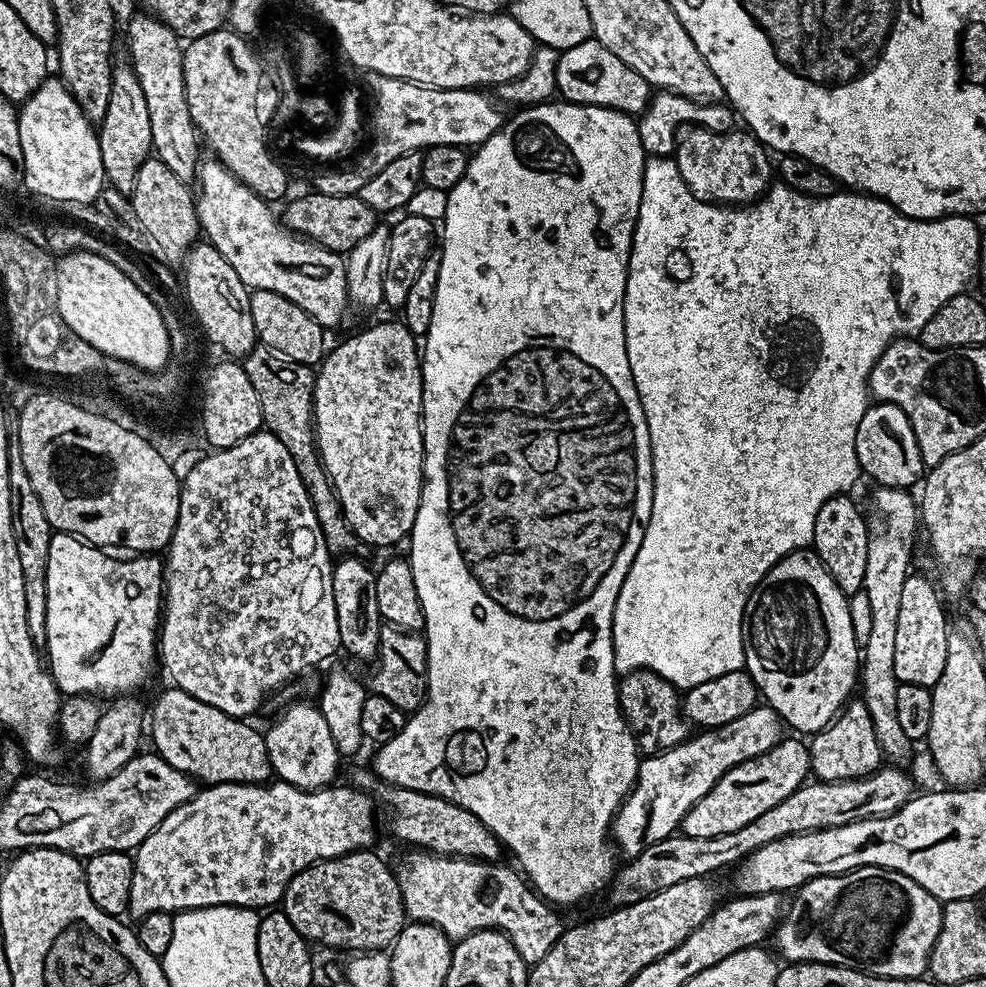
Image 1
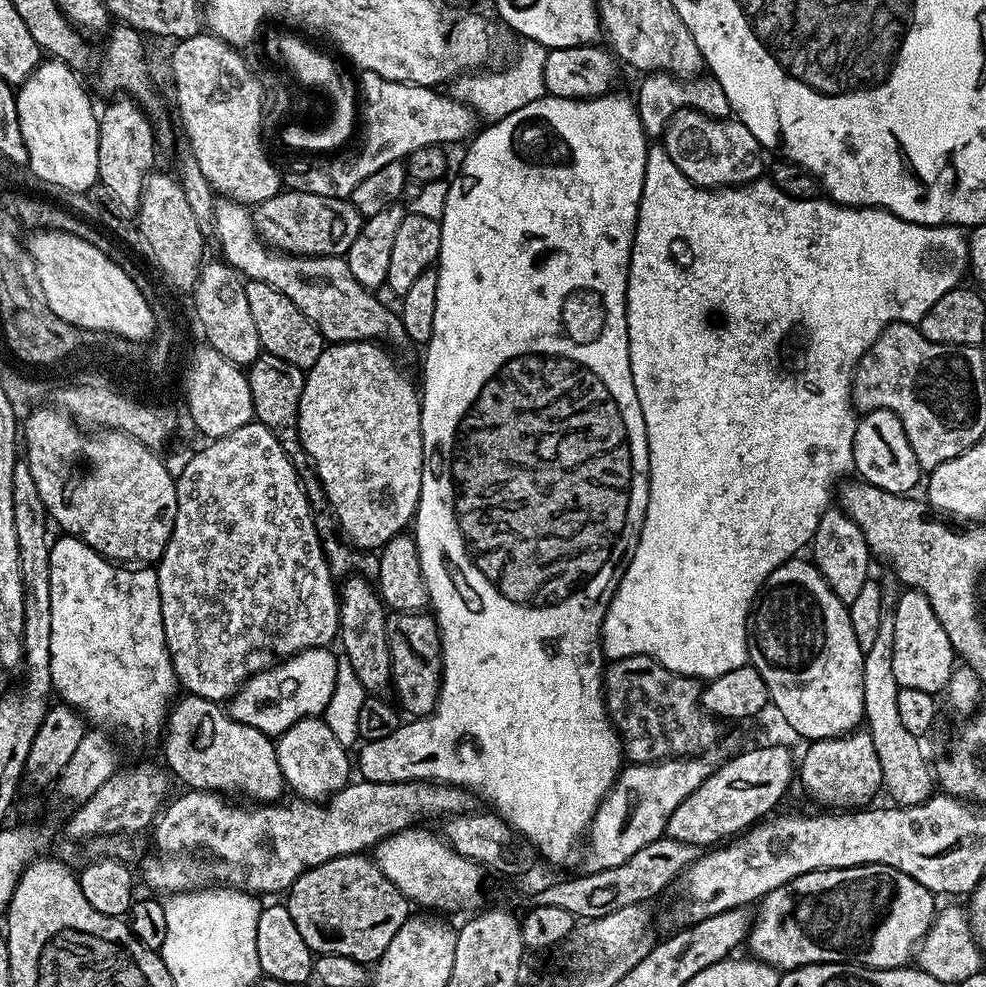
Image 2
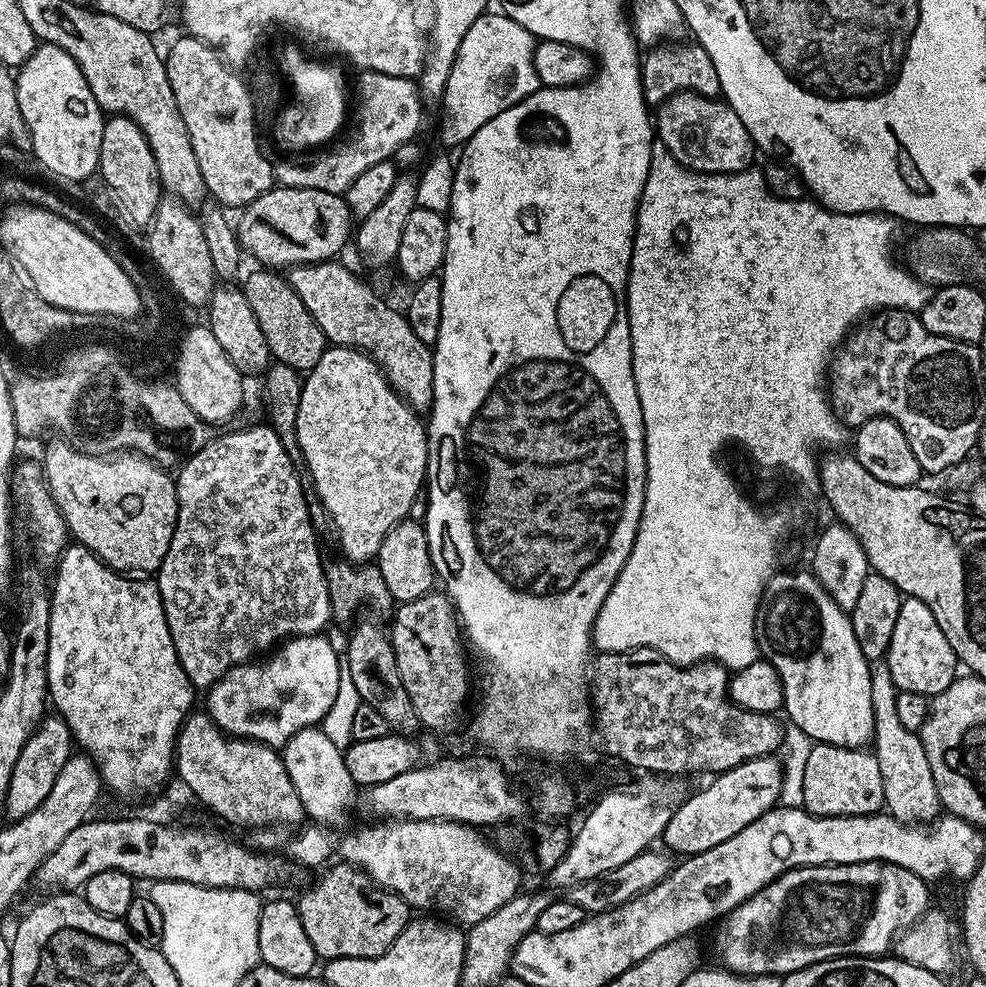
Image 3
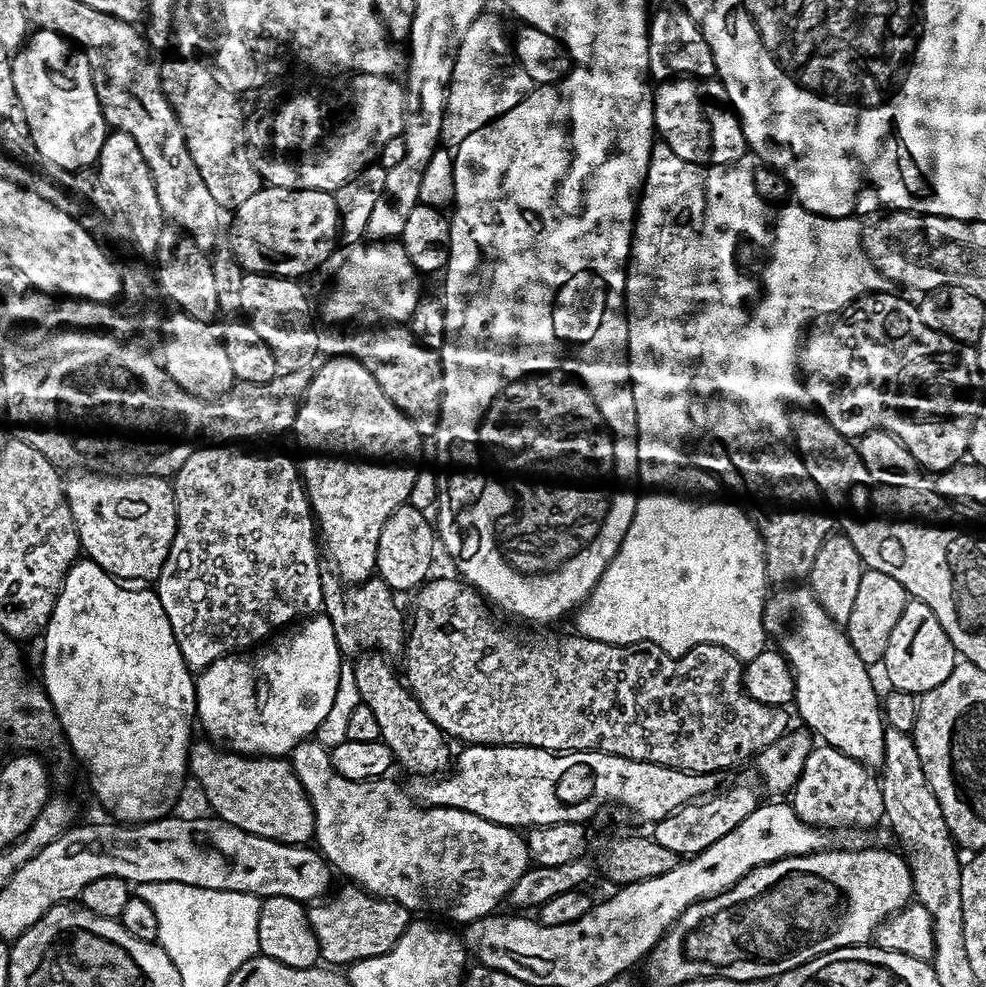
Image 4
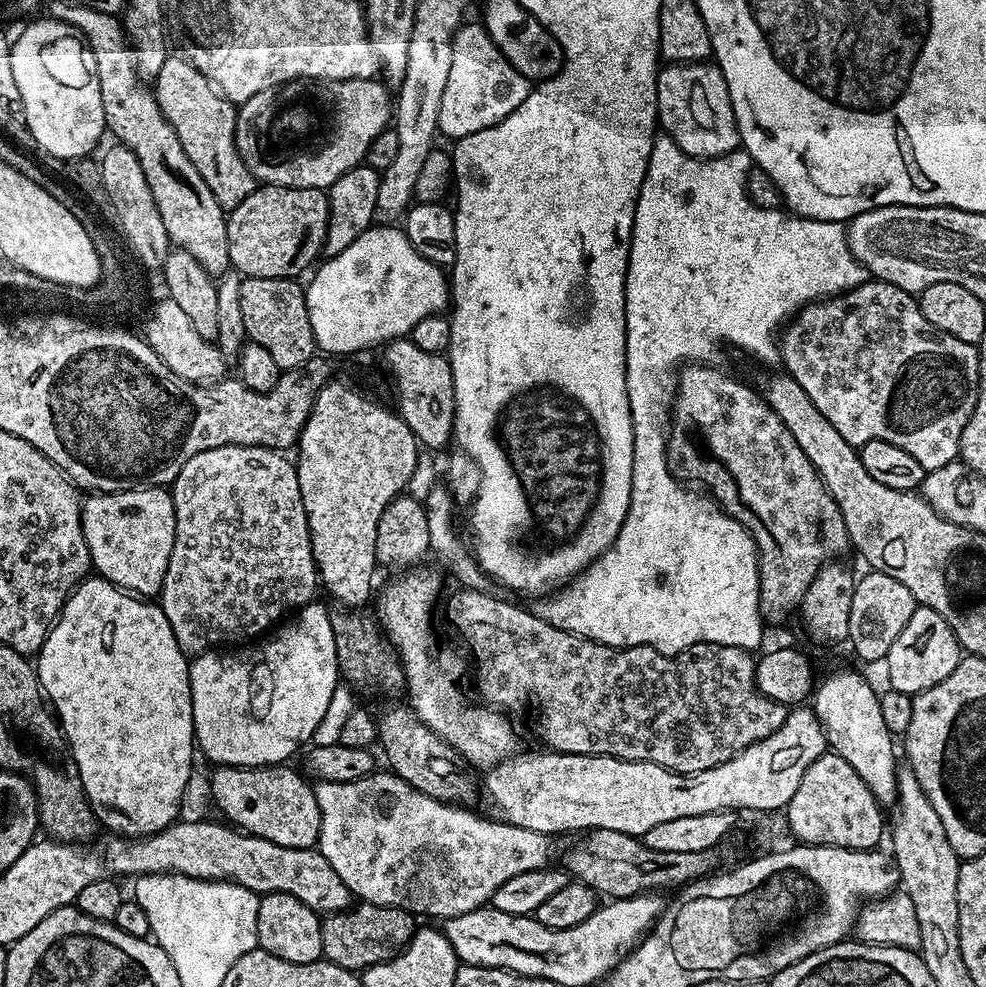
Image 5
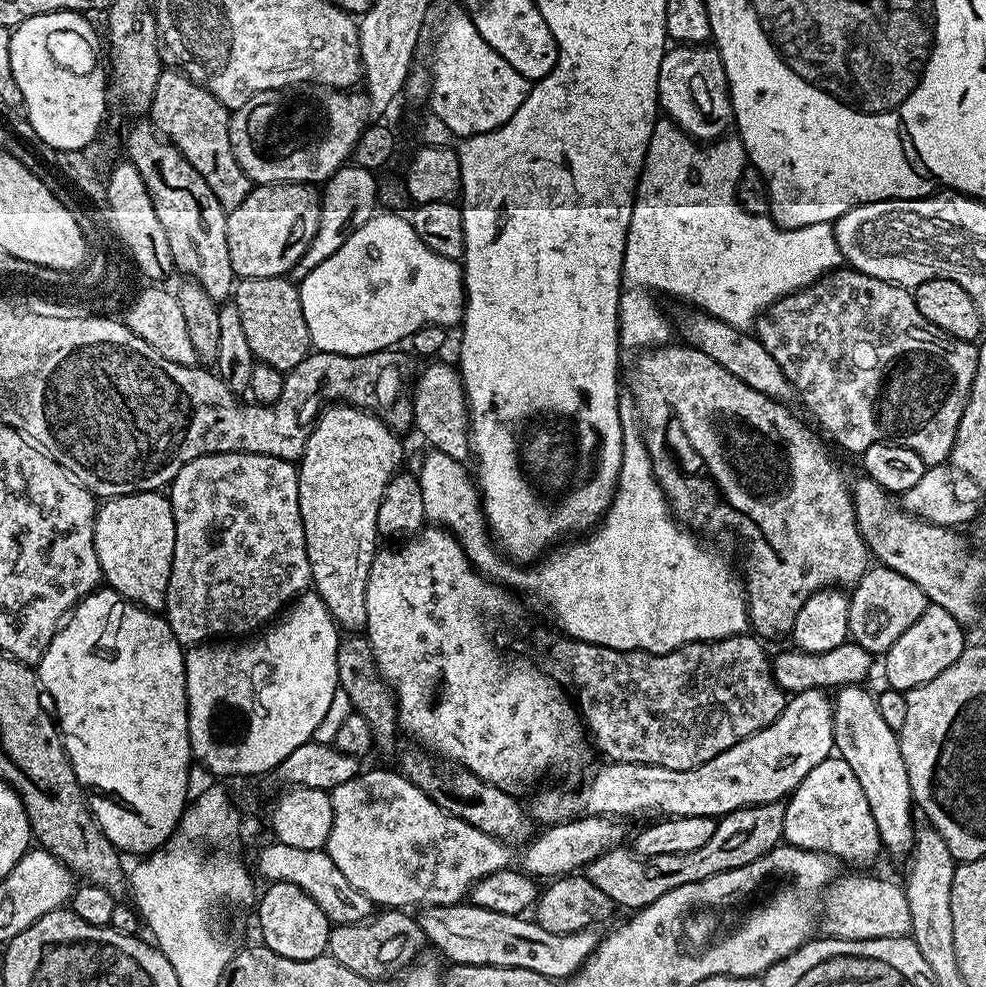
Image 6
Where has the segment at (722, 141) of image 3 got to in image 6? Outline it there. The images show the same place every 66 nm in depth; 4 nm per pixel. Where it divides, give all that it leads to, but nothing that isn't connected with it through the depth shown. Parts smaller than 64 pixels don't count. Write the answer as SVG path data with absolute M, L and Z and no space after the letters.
M672 46L665 51L660 69L658 70L658 94L660 95L659 107L662 109L663 115L672 123L676 124L687 136L692 137L697 142L715 142L725 135L727 128L731 129L734 124L732 114L732 95L728 93L728 79L726 78L726 70L722 66L722 58L720 53L712 46Z

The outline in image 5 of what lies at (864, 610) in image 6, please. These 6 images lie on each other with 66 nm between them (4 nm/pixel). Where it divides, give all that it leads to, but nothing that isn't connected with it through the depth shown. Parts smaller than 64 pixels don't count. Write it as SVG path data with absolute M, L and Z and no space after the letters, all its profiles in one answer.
M871 570L865 571L865 573L865 576L861 575L856 582L854 603L850 606L850 630L848 631L847 643L852 644L853 650L862 659L883 661L888 655L890 646L894 646L894 638L898 638L898 634L902 634L906 622L910 622L910 614L914 614L918 605L914 594L910 594L910 590L906 590L906 586L902 586L902 582L898 582L898 578L890 578L890 574Z

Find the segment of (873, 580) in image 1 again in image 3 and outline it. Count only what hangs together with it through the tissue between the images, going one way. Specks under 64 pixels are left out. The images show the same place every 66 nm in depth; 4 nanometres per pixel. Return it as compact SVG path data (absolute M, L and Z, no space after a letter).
M873 663L871 669L870 702L874 708L874 734L870 744L874 749L874 755L878 758L878 770L882 770L882 778L884 779L884 808L887 815L894 817L895 820L900 820L903 824L931 822L941 815L942 809L938 798L938 786L934 786L934 774L930 770L930 761L926 758L926 750L922 746L919 735L906 730L906 726L902 726L902 721L898 719L896 706L898 689L890 678L887 663Z

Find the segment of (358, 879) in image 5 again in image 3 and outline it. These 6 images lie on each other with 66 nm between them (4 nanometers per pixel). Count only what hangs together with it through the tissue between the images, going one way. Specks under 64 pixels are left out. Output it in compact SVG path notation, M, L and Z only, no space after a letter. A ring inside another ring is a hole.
M313 726L298 730L298 734L290 737L282 745L282 755L286 774L290 774L290 782L294 782L294 790L298 790L298 798L302 798L305 817L317 825L328 828L340 825L341 819L348 812L348 807L351 804L353 807L358 796L358 785L354 782L354 778L350 778L350 770L346 770L342 750L338 746L334 746L334 742L330 742L330 738L326 738L326 734L319 726ZM389 820L371 826L373 828L360 828L341 842L339 840L341 859L355 868L364 869L375 884L399 894L409 909L421 908L421 913L449 916L447 919L457 925L471 926L494 914L494 910L510 902L510 898L521 891L522 872L516 861L497 849L491 839L483 840L473 825L459 824L453 820Z

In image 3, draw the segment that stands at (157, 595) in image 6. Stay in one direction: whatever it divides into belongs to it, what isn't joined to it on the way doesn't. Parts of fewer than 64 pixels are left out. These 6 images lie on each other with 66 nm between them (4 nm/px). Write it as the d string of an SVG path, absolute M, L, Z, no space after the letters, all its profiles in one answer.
M52 438L44 448L42 467L44 481L48 483L58 510L64 515L68 531L79 543L121 574L152 574L159 569L166 558L166 550L170 550L170 538L174 538L178 518L176 481L164 473L167 471L161 465L152 463L138 452L91 456L72 448L62 438Z

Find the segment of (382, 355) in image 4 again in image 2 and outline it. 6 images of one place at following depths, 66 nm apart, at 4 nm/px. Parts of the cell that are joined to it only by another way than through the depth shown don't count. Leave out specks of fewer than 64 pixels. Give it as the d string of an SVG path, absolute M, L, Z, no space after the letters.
M227 198L221 199L216 205L214 236L220 239L223 259L241 277L266 282L266 286L274 286L274 290L286 294L286 298L290 298L290 302L294 302L294 306L298 306L298 310L302 310L308 321L323 334L325 341L384 341L393 349L409 343L399 315L380 304L375 291L364 288L356 281L354 274L350 274L345 257L294 256L277 252L254 235L252 212L245 205Z

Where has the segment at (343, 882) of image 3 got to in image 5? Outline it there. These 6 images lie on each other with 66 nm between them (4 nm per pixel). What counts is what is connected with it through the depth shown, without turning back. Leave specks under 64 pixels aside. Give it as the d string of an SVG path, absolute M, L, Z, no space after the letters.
M360 902L347 912L334 912L323 917L320 926L323 959L351 970L363 970L378 963L385 963L407 947L417 928L413 913L401 908Z

